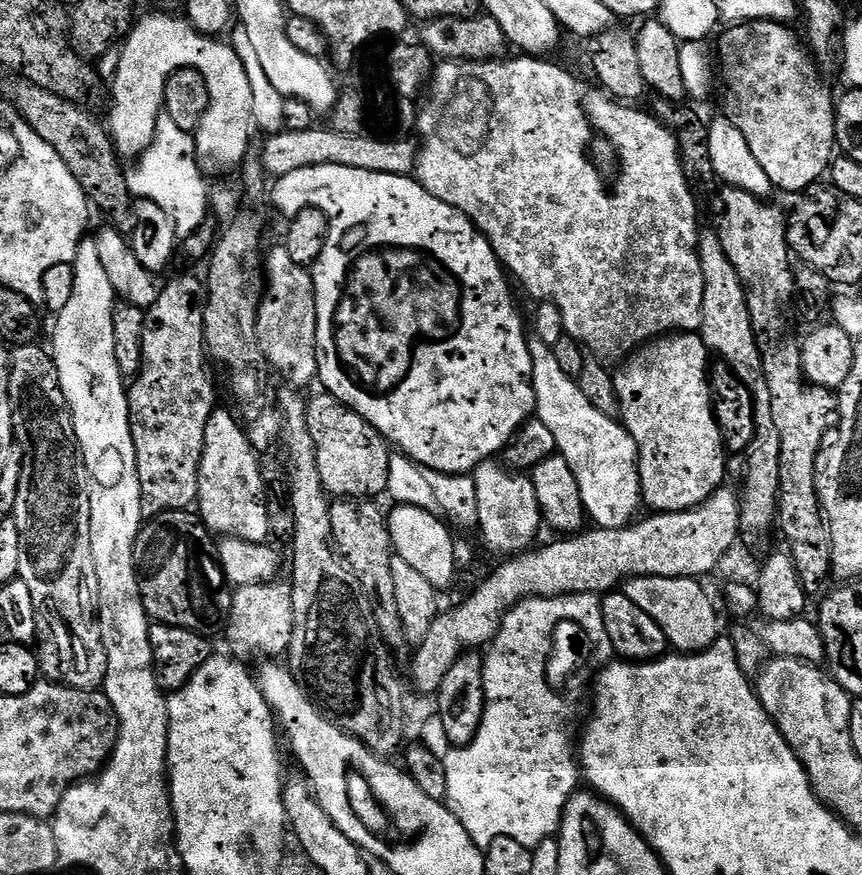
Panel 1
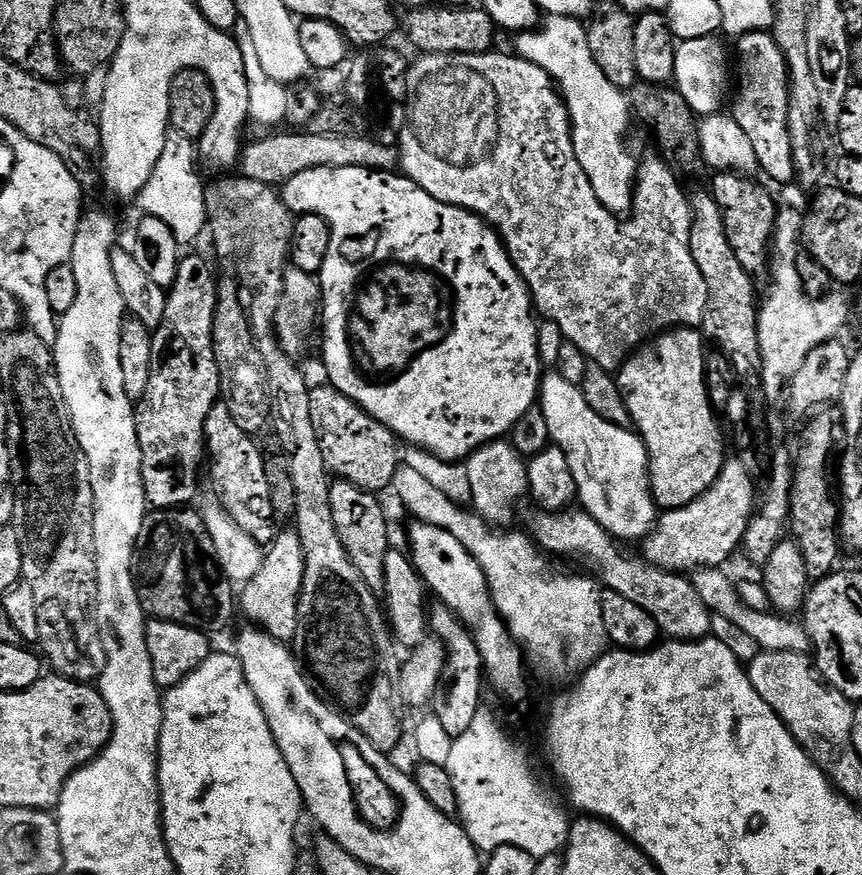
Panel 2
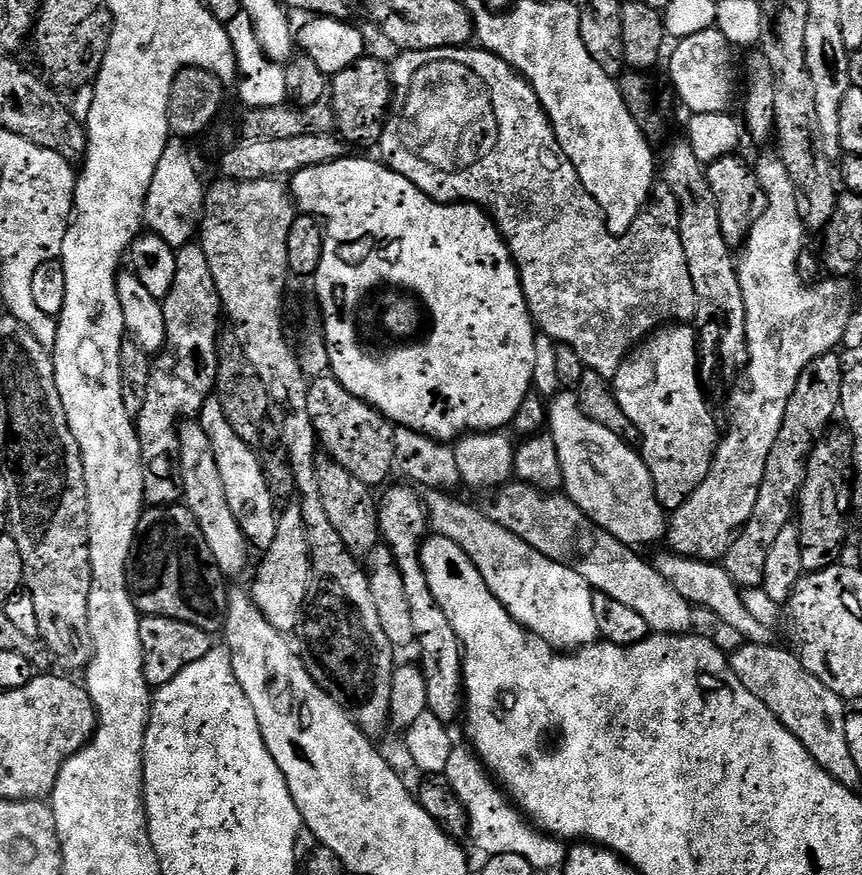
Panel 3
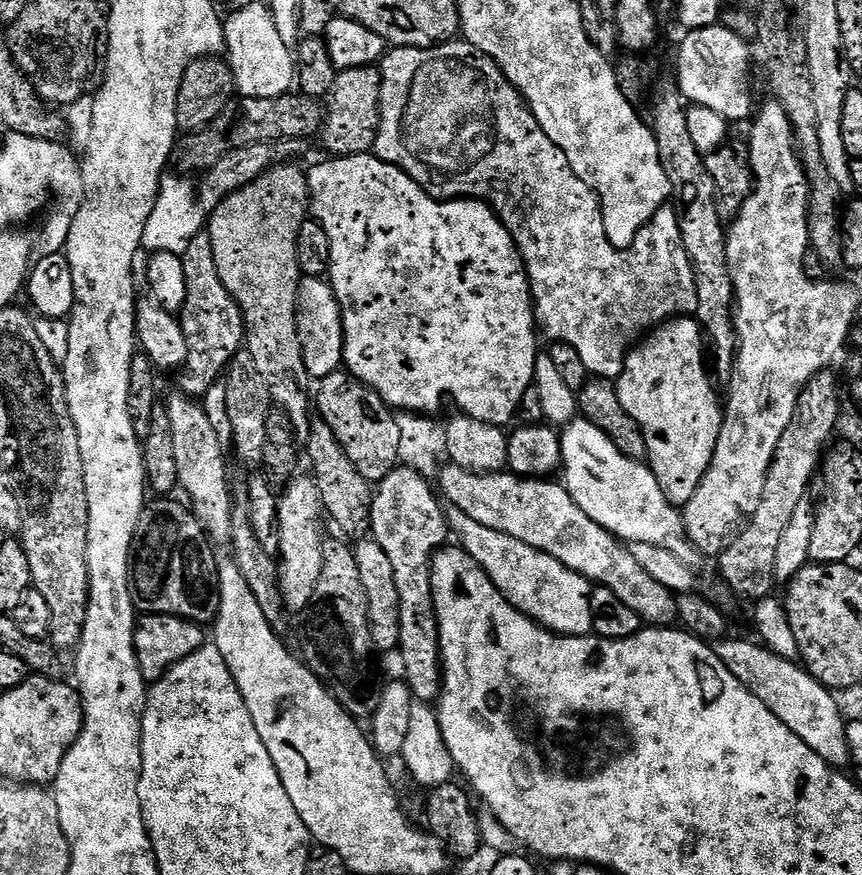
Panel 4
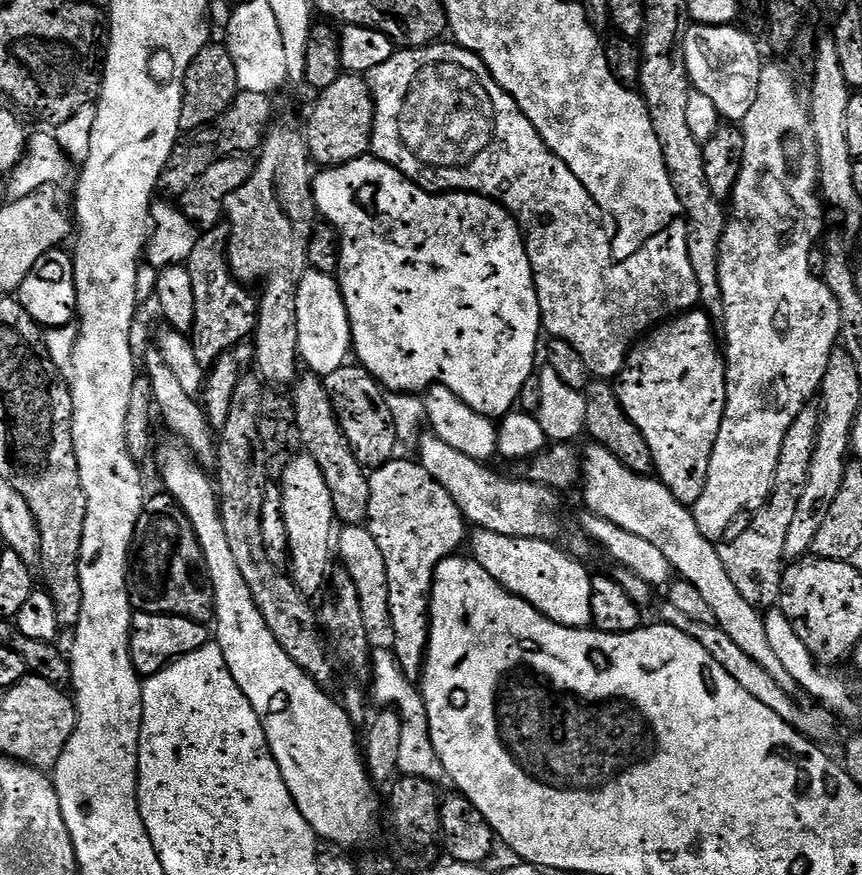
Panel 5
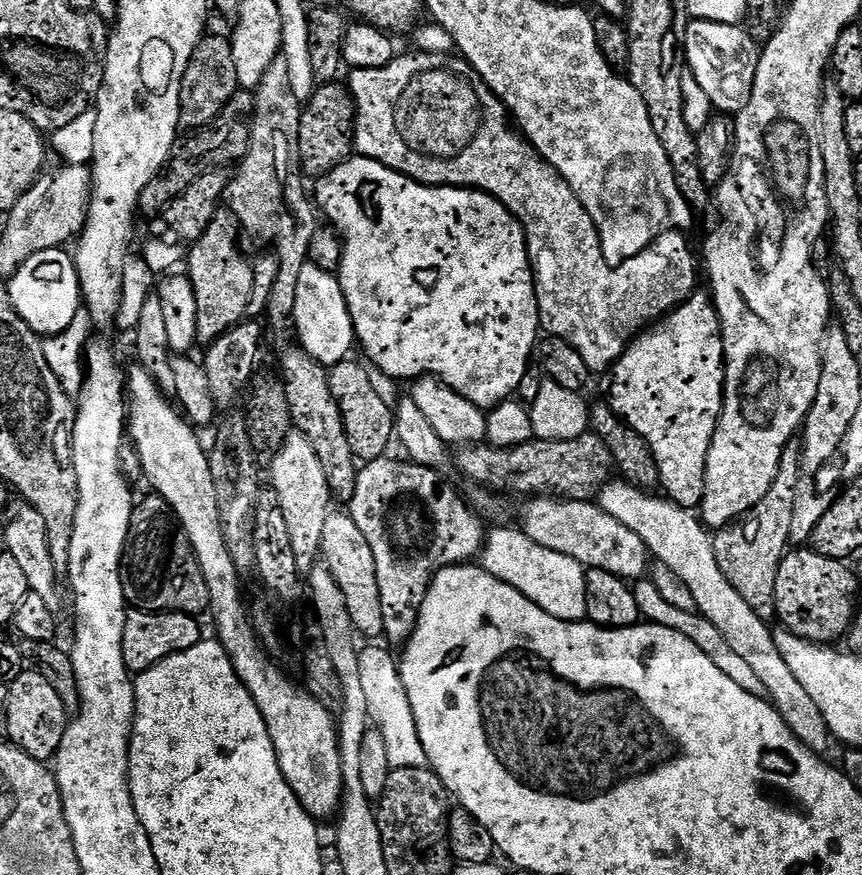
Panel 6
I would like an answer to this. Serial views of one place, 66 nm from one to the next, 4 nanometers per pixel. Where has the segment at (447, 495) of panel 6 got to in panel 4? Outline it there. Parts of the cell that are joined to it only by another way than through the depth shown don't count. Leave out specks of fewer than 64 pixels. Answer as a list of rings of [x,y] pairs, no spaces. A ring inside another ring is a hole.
[[[398,466],[386,478],[375,485],[372,493],[371,539],[375,540],[394,566],[394,582],[398,585],[400,603],[400,646],[398,657],[404,663],[404,676],[412,695],[417,701],[432,702],[439,697],[442,683],[440,662],[440,627],[436,621],[436,607],[432,597],[432,557],[449,543],[450,529],[445,505],[430,480],[414,469]]]

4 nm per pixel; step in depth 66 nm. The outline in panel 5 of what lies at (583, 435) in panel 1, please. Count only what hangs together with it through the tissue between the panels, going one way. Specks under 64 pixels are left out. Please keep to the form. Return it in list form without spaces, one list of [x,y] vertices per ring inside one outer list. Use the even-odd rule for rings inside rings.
[[[592,442],[582,452],[582,489],[584,488],[584,504],[593,516],[614,522],[614,526],[622,526],[622,530],[630,530],[630,534],[638,534],[638,538],[646,538],[646,542],[658,546],[662,554],[670,562],[673,573],[679,579],[690,582],[706,598],[707,605],[714,612],[715,625],[726,634],[730,634],[739,647],[758,662],[778,682],[778,686],[791,689],[793,687],[790,674],[778,662],[770,641],[766,638],[766,626],[761,609],[750,606],[738,590],[734,590],[734,582],[730,582],[730,574],[726,574],[726,566],[722,566],[719,547],[707,540],[698,530],[691,511],[676,501],[674,494],[659,479],[651,475],[640,475],[631,472],[618,460],[610,450]]]

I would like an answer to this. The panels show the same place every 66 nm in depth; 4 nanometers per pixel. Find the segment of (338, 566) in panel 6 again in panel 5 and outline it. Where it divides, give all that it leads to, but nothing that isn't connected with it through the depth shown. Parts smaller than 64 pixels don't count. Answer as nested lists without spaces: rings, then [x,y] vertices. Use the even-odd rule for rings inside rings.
[[[345,525],[340,531],[336,540],[336,552],[343,562],[343,569],[350,574],[355,589],[358,590],[368,645],[374,650],[390,650],[394,646],[394,622],[390,622],[390,586],[386,578],[386,561],[382,559],[382,550],[378,550],[378,542],[363,525]]]

